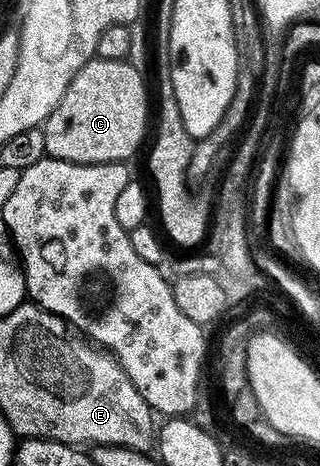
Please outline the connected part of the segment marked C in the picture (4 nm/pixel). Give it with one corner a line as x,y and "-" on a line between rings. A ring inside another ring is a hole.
127,59
89,60
69,81
69,89
41,125
42,131
44,152
52,159
74,163
131,161
143,143
143,134
149,131
142,73

